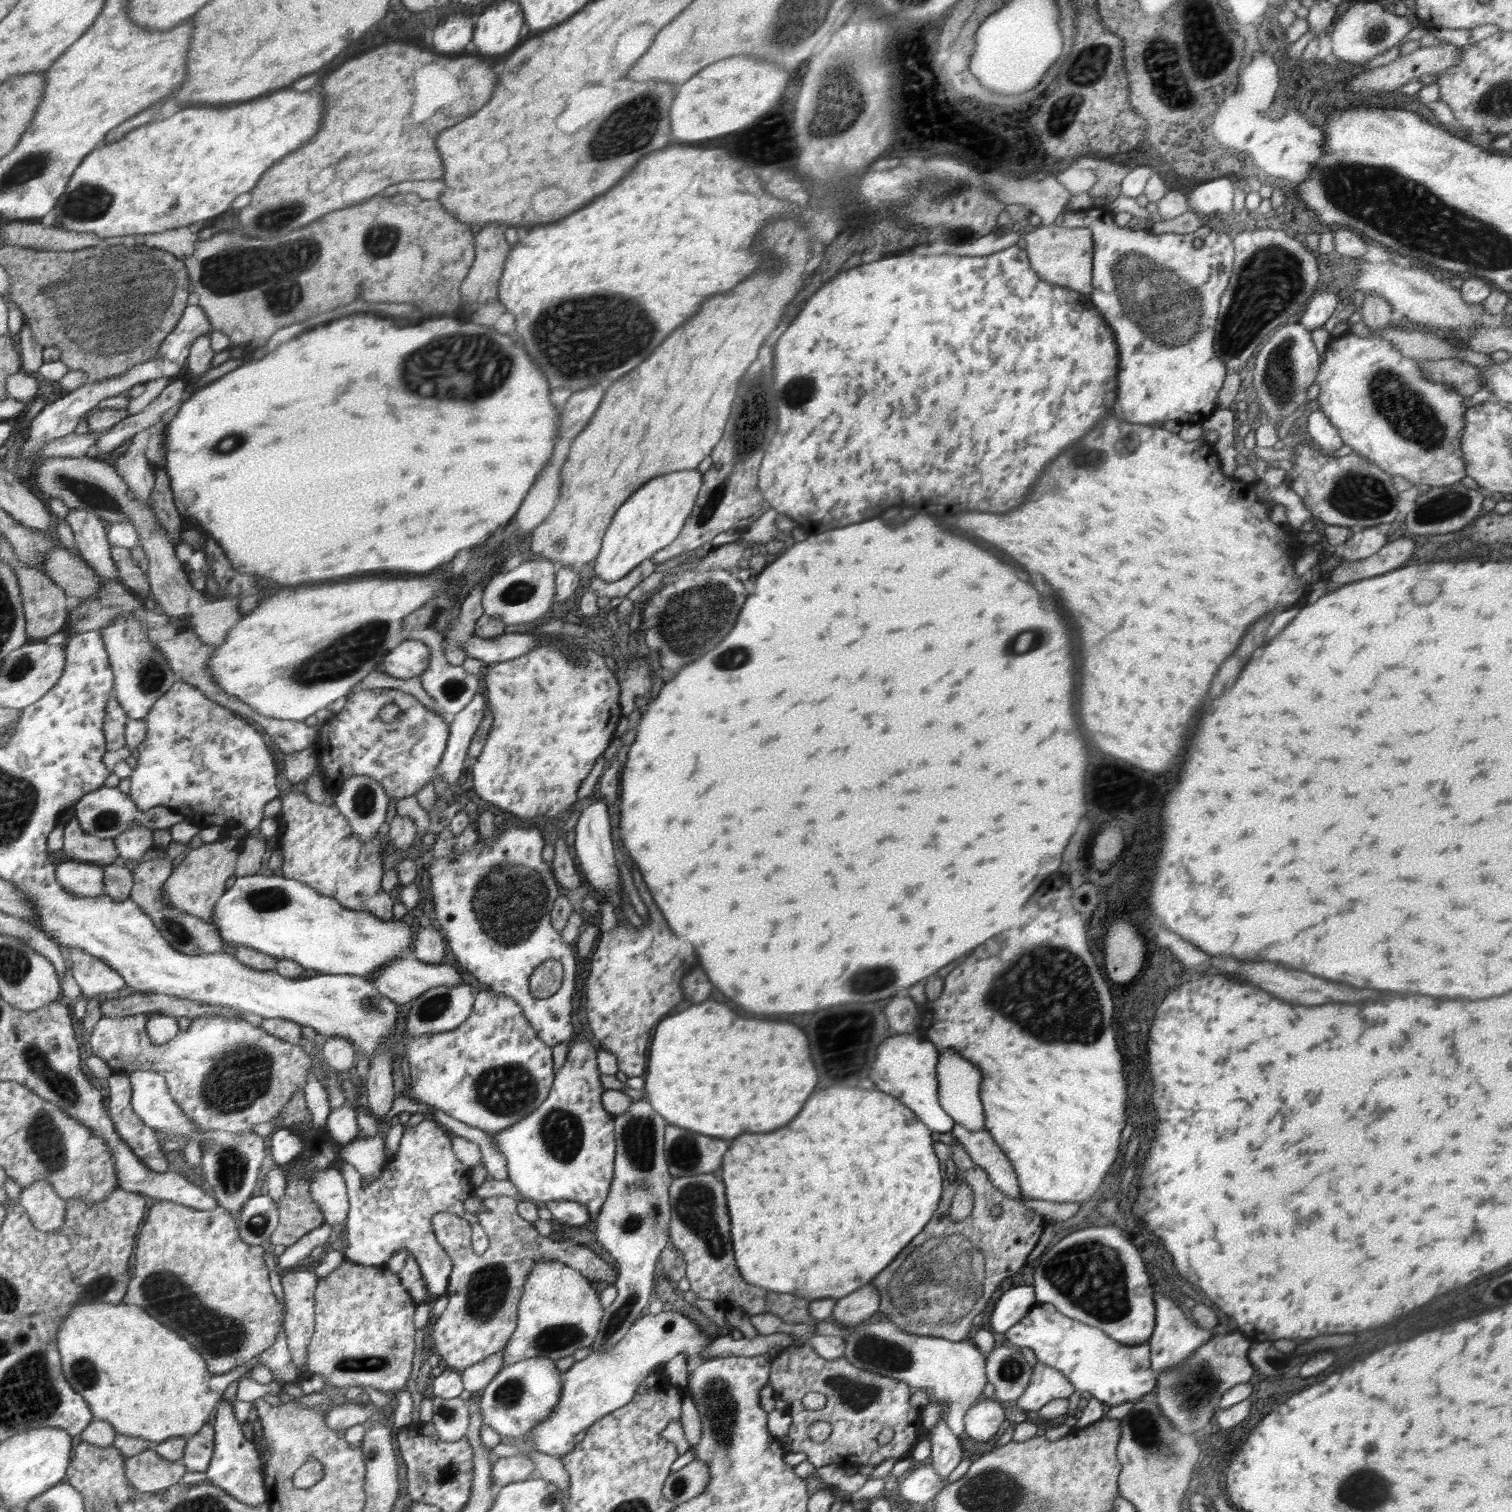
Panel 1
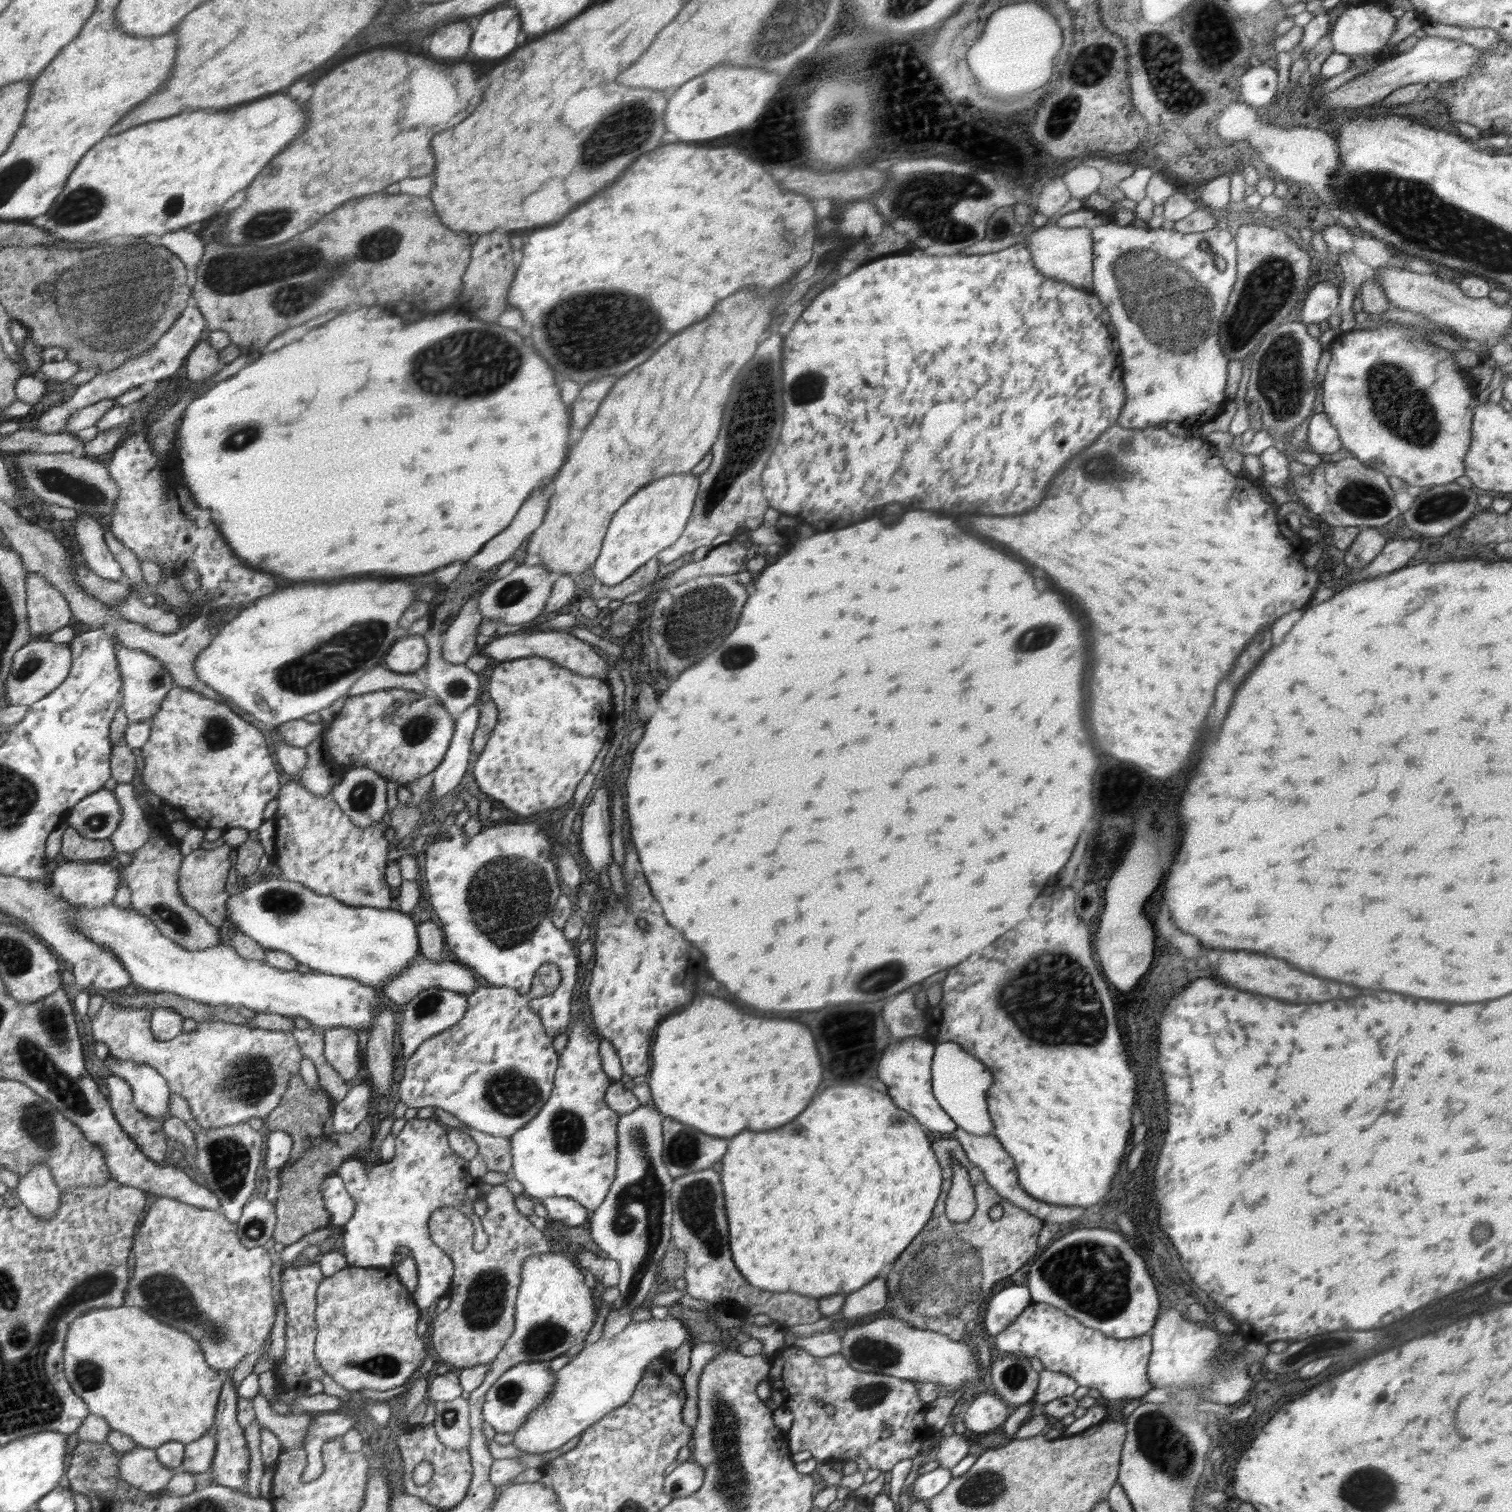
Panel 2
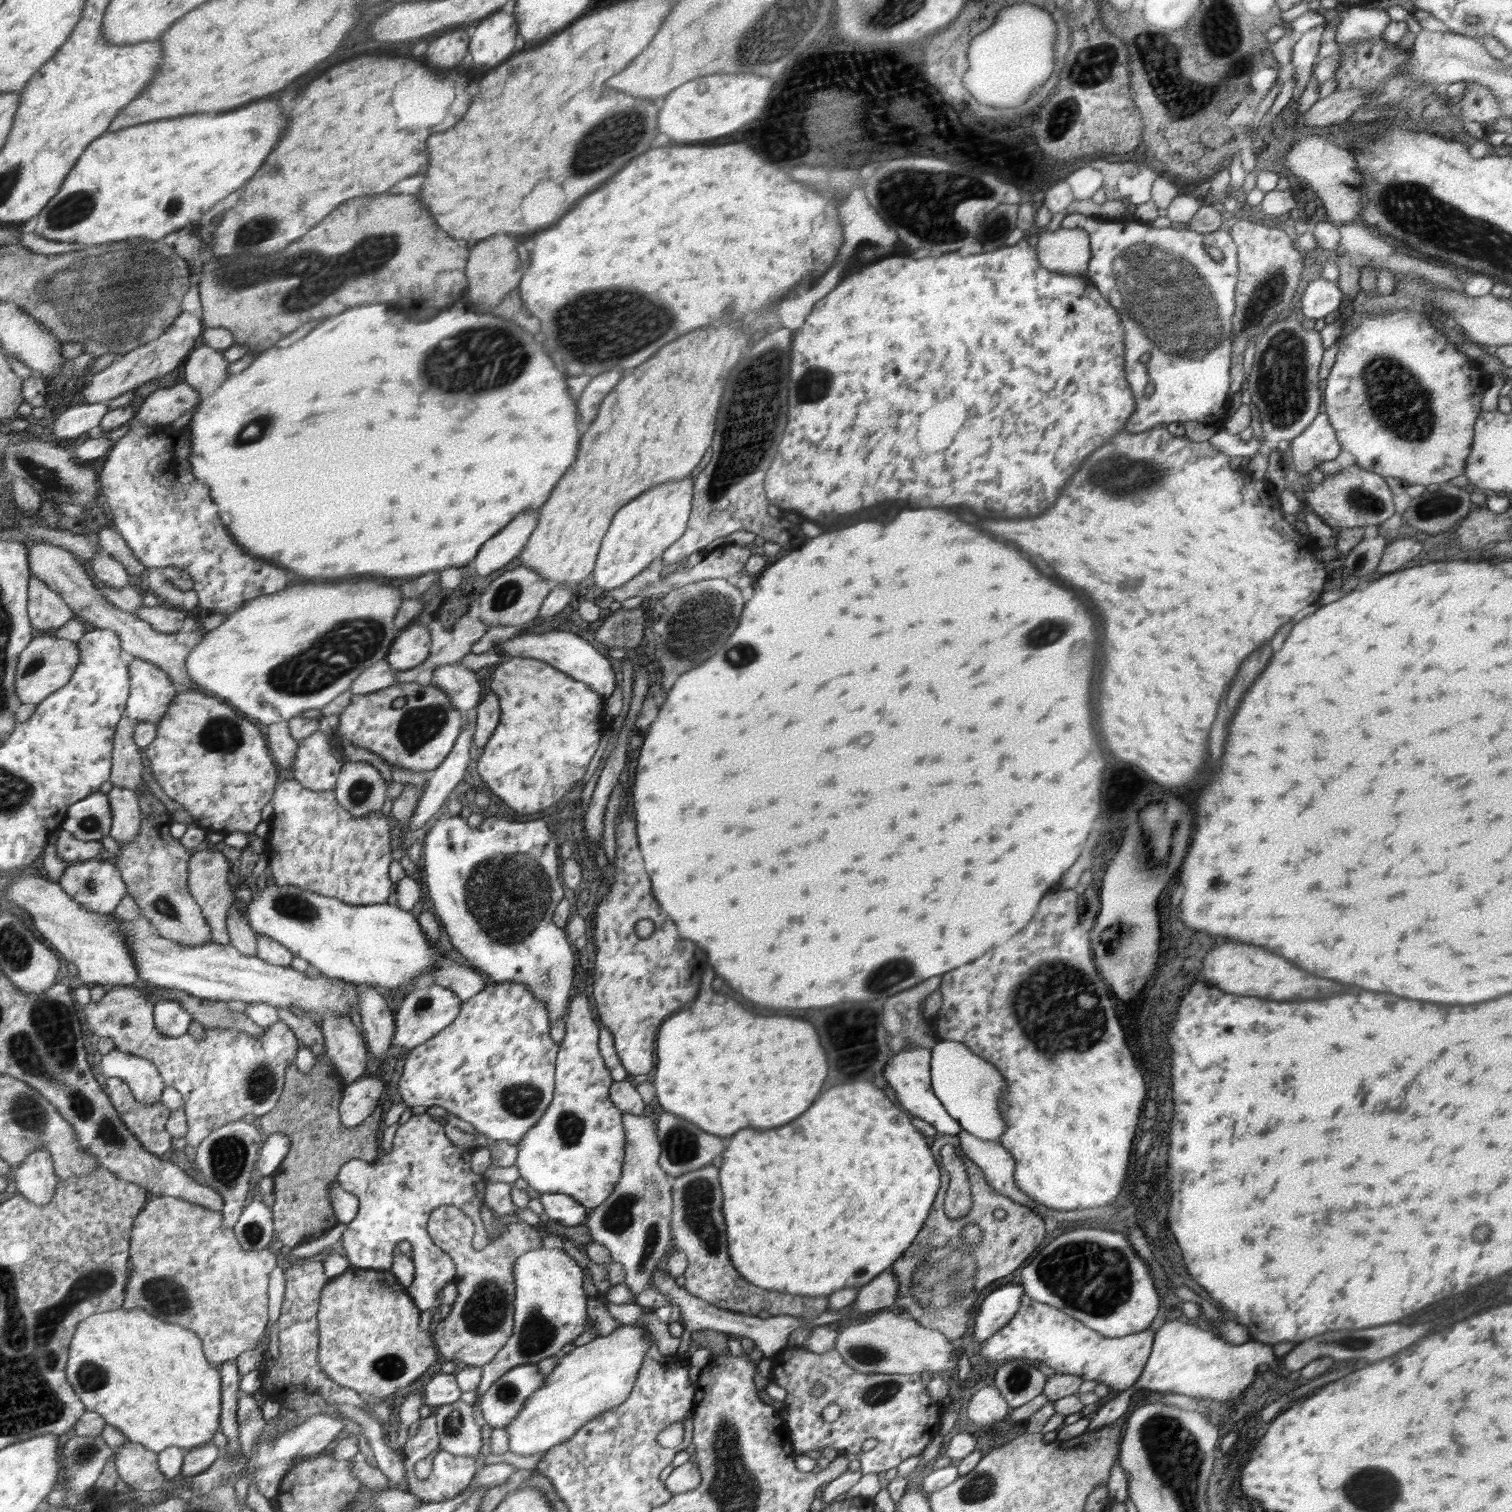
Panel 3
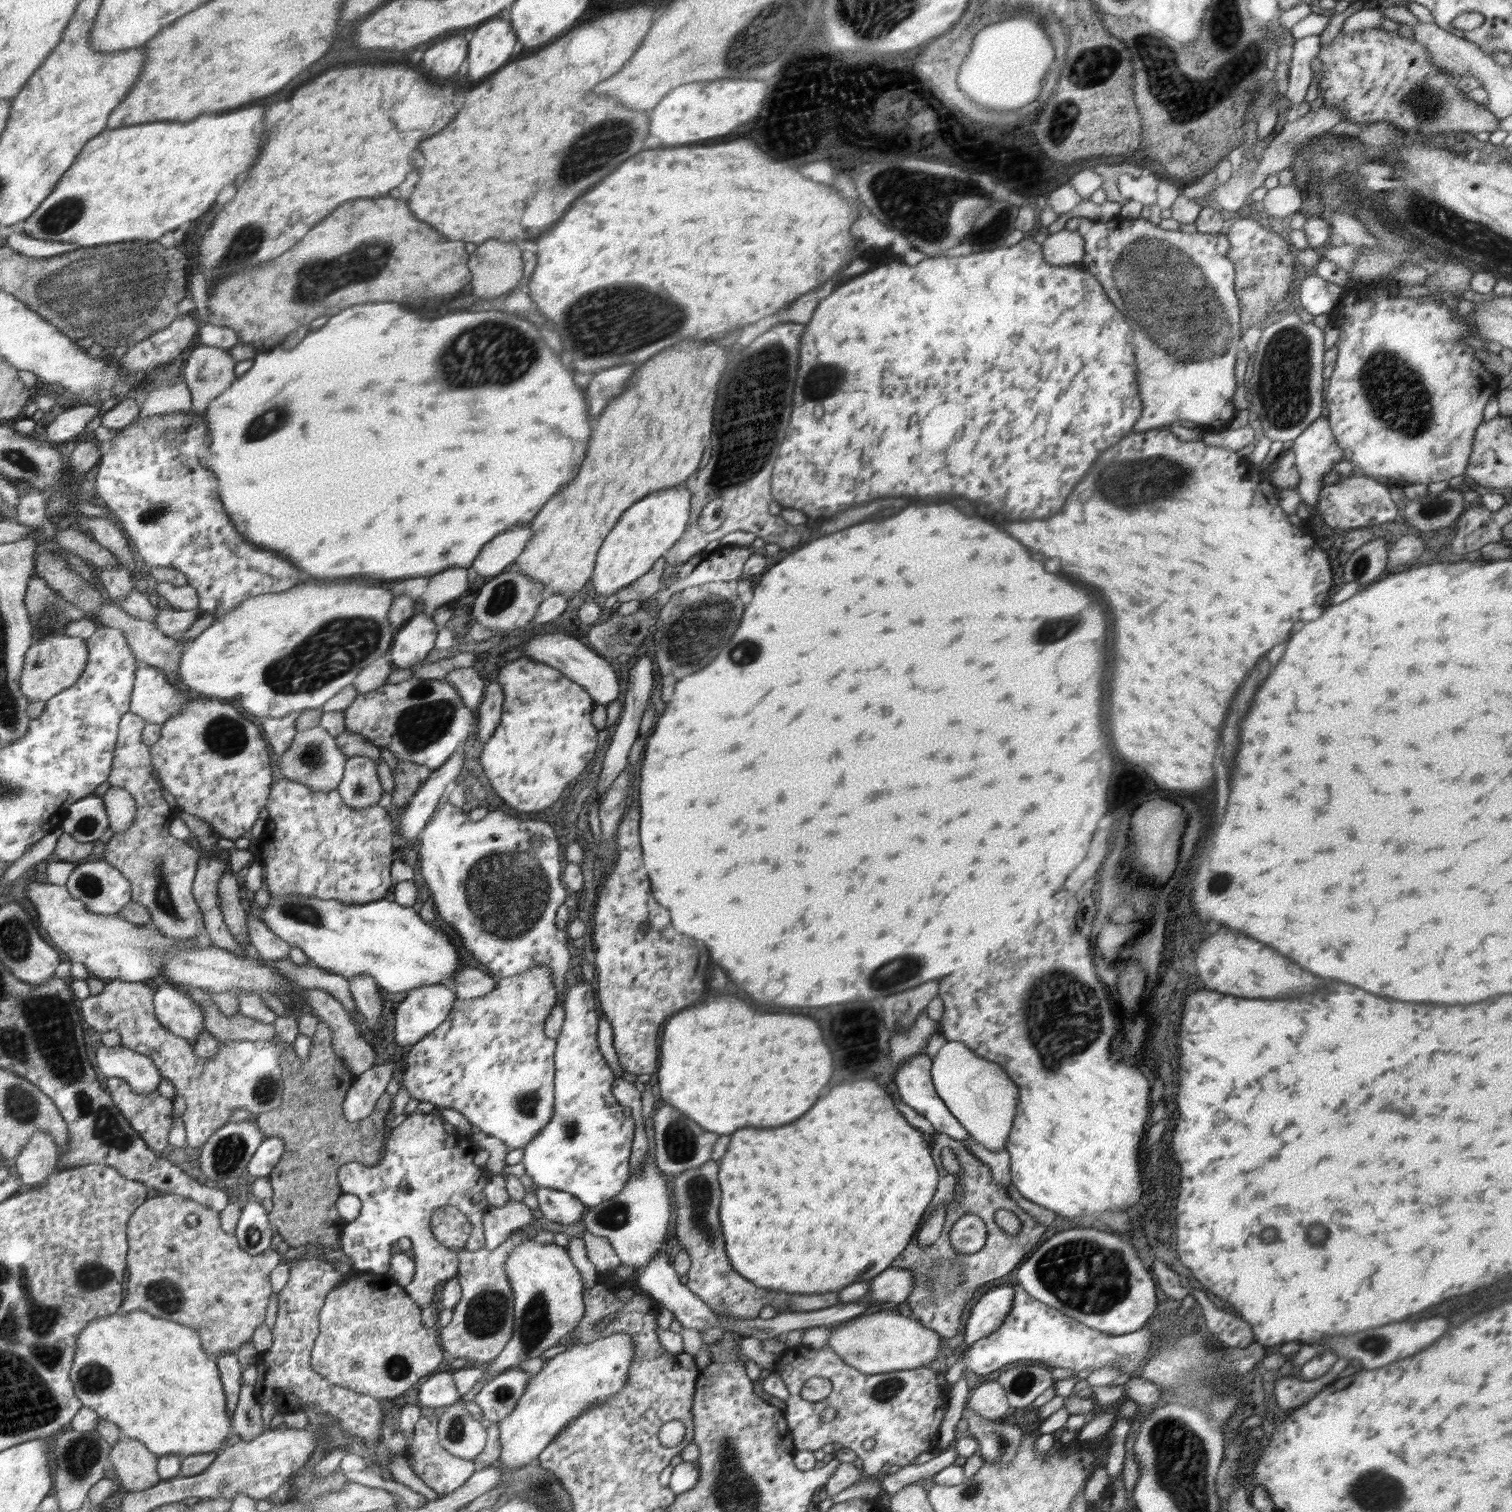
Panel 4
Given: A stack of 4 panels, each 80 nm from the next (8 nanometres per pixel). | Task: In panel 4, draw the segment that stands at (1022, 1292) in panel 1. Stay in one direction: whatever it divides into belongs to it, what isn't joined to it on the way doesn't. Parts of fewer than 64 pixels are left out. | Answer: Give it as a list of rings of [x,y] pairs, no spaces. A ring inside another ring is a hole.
[[[1014,1284],[989,1289],[972,1308],[966,1323],[965,1344],[970,1345],[1000,1328],[1014,1304]]]

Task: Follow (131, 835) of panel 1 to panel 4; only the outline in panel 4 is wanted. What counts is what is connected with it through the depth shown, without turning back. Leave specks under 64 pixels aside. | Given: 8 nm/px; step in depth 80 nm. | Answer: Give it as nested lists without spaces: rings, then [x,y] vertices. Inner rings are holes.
[[[111,786],[101,797],[105,802],[113,832],[124,832],[131,828],[137,814],[137,804],[131,791]]]

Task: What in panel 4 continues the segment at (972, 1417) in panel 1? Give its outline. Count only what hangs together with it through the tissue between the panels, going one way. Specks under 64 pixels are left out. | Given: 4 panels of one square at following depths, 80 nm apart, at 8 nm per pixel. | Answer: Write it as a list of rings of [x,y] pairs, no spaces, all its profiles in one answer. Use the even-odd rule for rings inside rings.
[[[986,1381],[976,1390],[967,1405],[980,1416],[996,1421],[1004,1418],[1009,1402],[1003,1386],[998,1381]]]

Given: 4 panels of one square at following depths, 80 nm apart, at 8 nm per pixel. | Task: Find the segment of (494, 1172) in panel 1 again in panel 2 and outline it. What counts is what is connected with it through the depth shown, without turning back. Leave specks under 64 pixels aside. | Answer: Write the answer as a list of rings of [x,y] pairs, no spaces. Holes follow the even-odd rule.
[[[472,1127],[461,1130],[478,1145],[478,1154],[486,1161],[490,1172],[511,1172],[513,1166],[510,1141],[508,1137],[492,1136],[487,1132],[480,1132]]]

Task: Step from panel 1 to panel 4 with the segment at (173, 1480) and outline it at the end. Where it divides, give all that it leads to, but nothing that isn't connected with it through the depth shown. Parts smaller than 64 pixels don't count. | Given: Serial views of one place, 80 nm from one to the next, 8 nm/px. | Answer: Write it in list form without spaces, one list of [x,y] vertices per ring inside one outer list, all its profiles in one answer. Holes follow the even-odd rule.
[[[122,1438],[111,1451],[113,1477],[118,1478],[120,1485],[126,1491],[141,1492],[160,1483],[162,1476],[159,1473],[160,1454],[153,1454],[144,1444],[138,1440]]]

